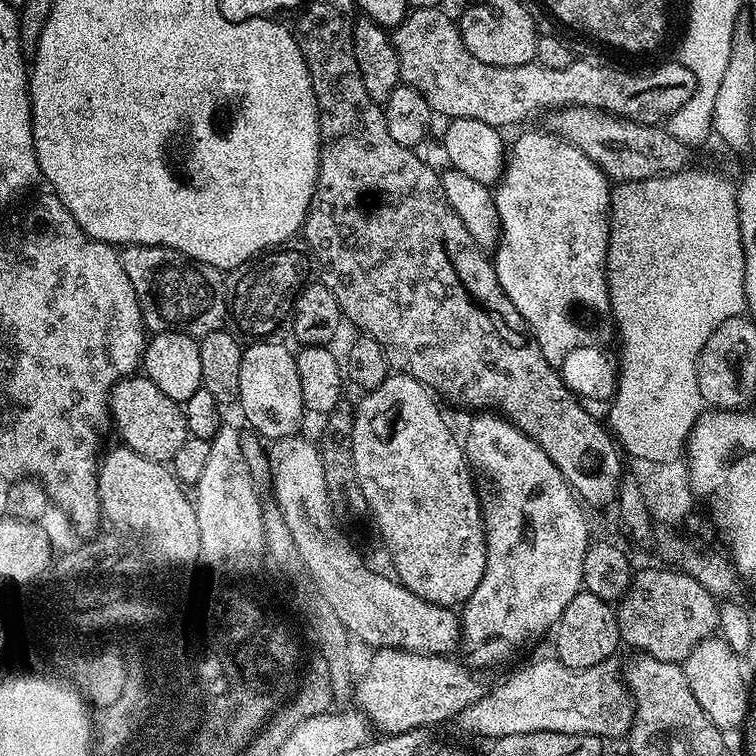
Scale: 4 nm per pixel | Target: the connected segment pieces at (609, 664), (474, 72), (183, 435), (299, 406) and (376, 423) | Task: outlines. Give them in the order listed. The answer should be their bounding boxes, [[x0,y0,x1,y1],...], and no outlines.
[[454,658,634,741],[391,10,696,130],[108,374,189,461],[238,342,306,442],[354,374,488,609]]

